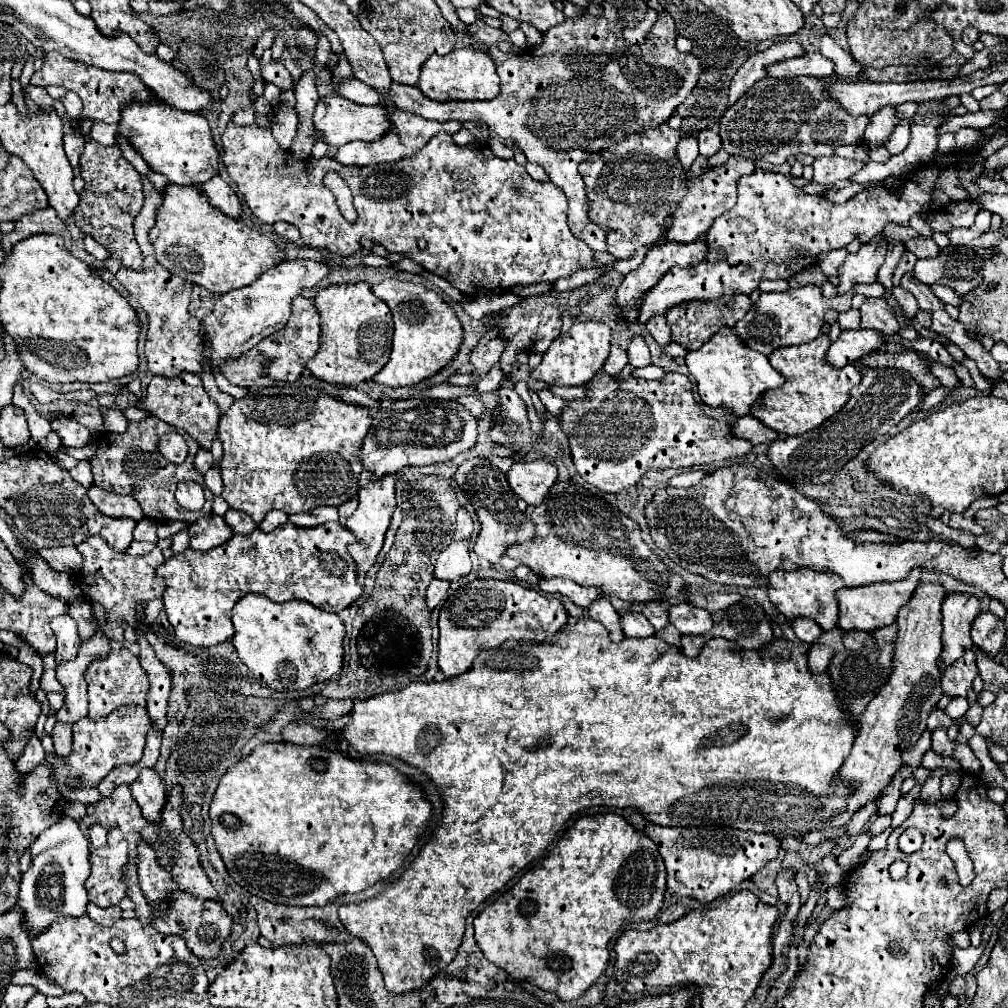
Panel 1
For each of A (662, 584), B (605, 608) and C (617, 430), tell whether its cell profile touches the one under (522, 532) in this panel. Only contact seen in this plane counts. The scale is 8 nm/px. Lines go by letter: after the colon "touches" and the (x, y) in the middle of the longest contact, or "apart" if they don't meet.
A: touches (530, 540)
B: apart
C: apart

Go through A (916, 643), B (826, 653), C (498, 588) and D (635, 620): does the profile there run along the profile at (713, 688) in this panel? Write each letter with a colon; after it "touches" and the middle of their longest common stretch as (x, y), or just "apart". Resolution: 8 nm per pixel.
A: touches (842, 785)
B: touches (809, 667)
C: touches (502, 643)
D: touches (640, 637)

